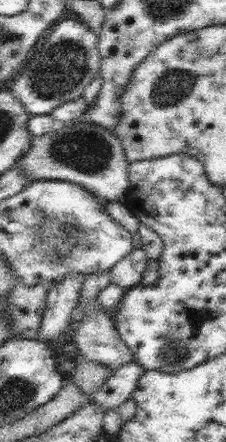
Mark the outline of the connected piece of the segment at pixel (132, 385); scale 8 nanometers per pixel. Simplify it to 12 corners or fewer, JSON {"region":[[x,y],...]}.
{"region":[[136,361],[114,371],[93,396],[105,409],[118,410],[133,399],[146,373]]}

